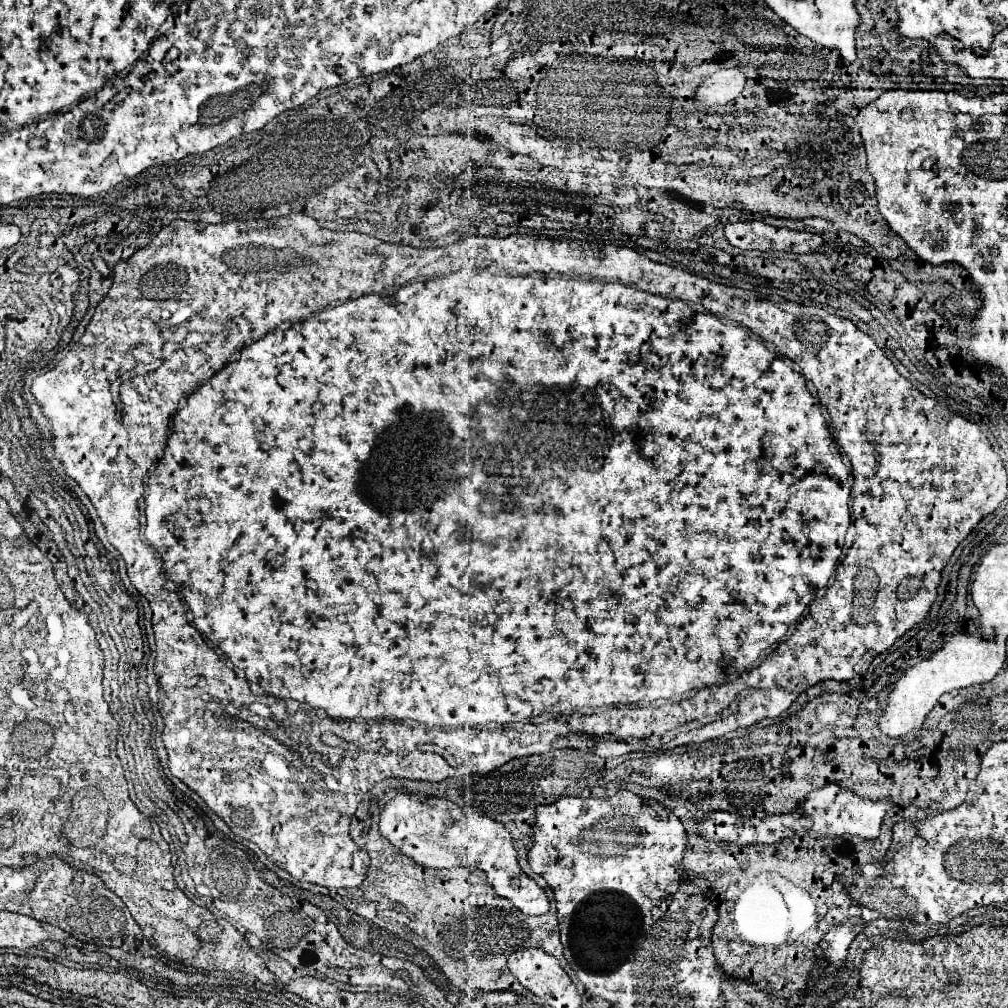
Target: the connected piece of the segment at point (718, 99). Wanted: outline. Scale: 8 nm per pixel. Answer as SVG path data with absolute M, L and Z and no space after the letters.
M739 68L719 70L699 86L697 102L703 106L727 104L741 94L743 84L745 84L745 76L743 72L739 72Z

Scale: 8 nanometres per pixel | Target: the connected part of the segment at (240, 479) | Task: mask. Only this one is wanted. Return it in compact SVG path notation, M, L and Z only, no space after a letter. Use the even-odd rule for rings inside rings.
M289 214L283 218L247 222L233 220L227 224L173 220L151 240L149 246L137 250L129 260L115 266L111 290L97 304L83 338L65 354L65 358L53 370L33 380L31 394L49 422L55 458L63 464L65 474L73 478L89 496L91 504L97 510L97 516L107 528L107 540L121 552L125 560L131 584L151 604L156 652L153 670L158 680L158 710L165 722L163 744L169 754L167 764L171 774L185 782L191 790L195 790L205 800L205 804L231 828L233 834L255 842L279 868L287 870L297 880L327 888L355 888L365 878L365 872L369 868L369 854L351 840L349 824L363 794L367 794L379 780L399 776L411 780L439 782L445 778L463 778L465 774L487 774L513 758L545 754L557 748L575 748L581 752L595 752L601 758L613 758L637 750L671 750L677 746L701 744L713 738L721 738L731 730L757 724L763 718L777 718L793 704L793 700L803 690L815 686L817 682L851 680L853 676L865 672L875 656L891 648L901 634L905 634L929 614L929 608L937 596L941 570L951 558L953 550L959 546L961 540L965 540L973 526L977 526L983 516L991 514L1007 496L1007 472L979 426L913 388L913 384L895 370L893 362L883 354L883 350L851 320L833 316L823 308L807 308L795 302L785 302L785 298L781 296L759 296L735 286L715 284L689 274L687 270L653 262L645 254L639 254L625 246L593 244L585 240L577 242L569 238L545 238L533 234L513 234L507 238L471 236L459 244L451 244L445 248L413 248L403 244L389 244L369 234L325 230L315 218L307 214ZM287 322L295 324L285 330L271 332ZM249 338L257 338L257 342L249 344ZM239 352L239 360L231 362L233 354L237 356ZM141 539L149 546L143 544ZM221 716L237 716L237 720L221 720Z

